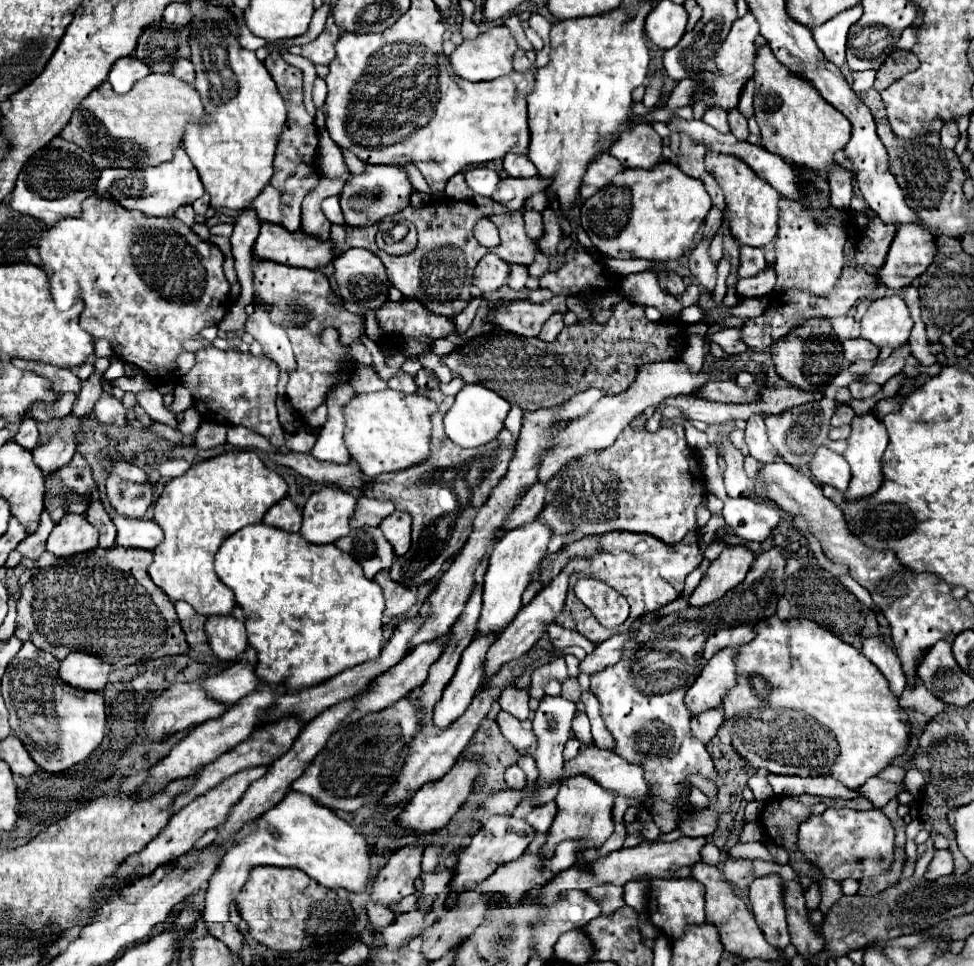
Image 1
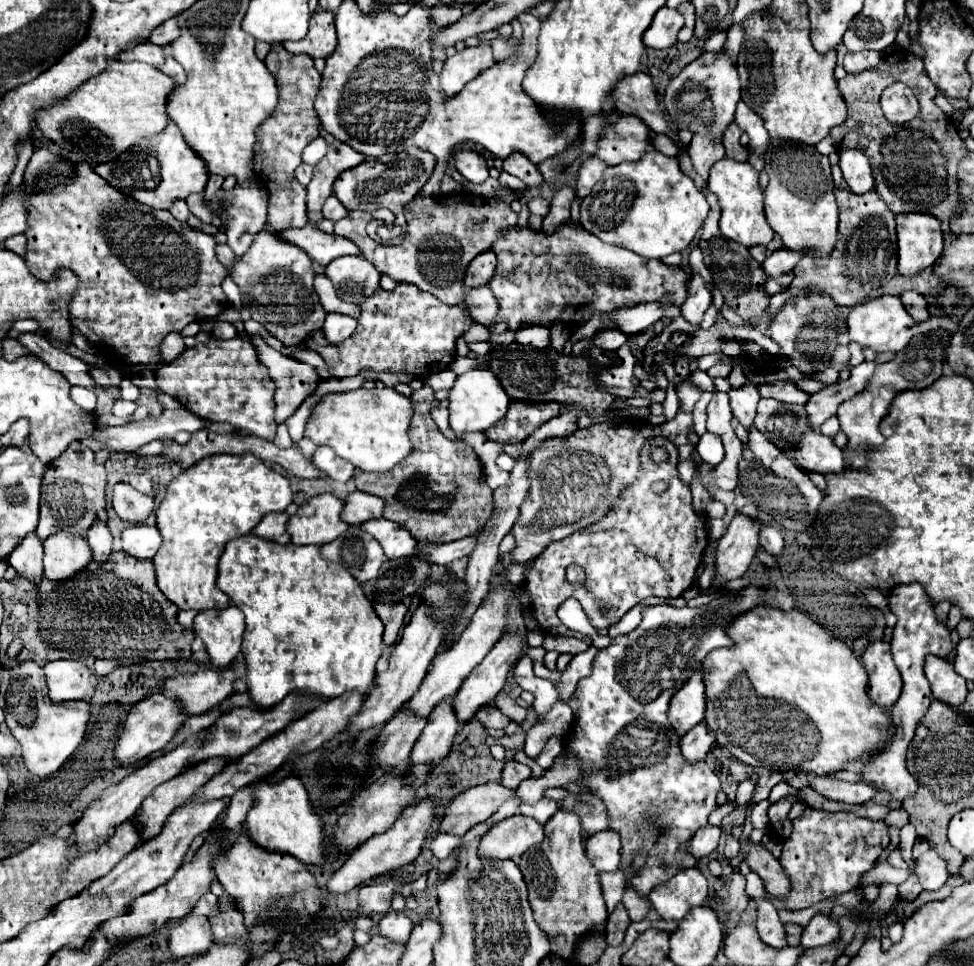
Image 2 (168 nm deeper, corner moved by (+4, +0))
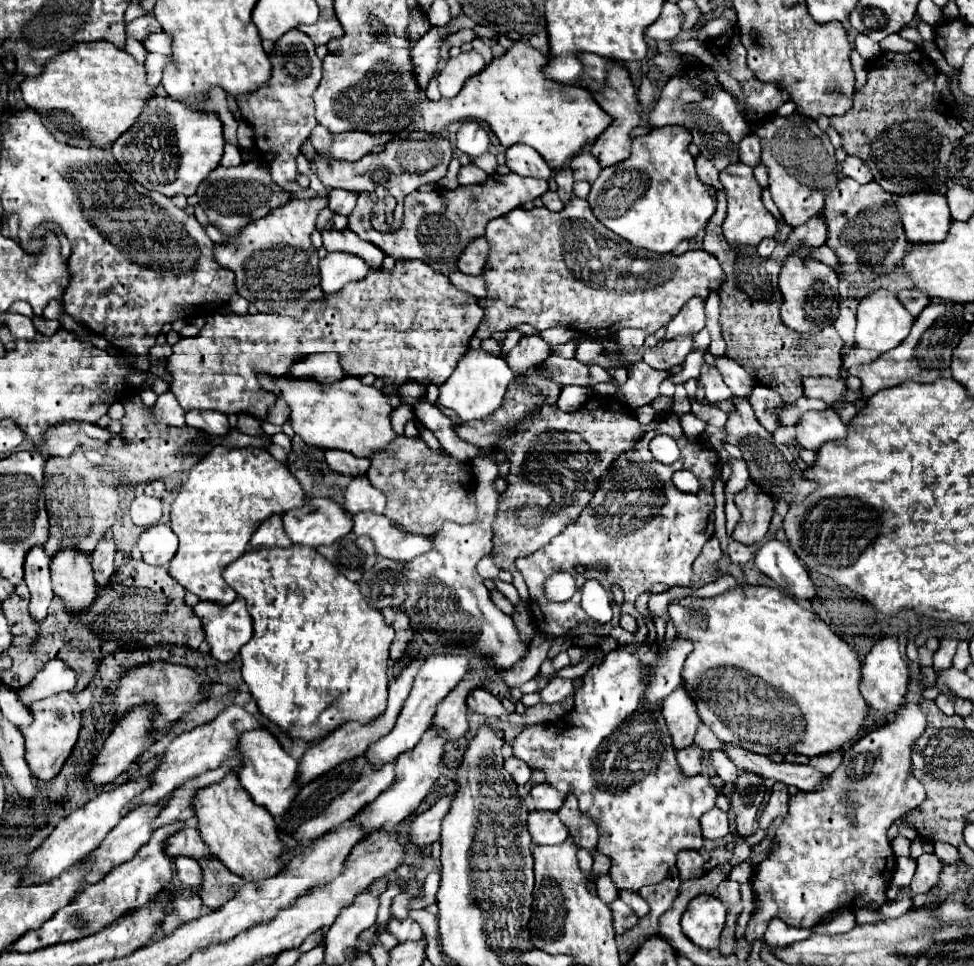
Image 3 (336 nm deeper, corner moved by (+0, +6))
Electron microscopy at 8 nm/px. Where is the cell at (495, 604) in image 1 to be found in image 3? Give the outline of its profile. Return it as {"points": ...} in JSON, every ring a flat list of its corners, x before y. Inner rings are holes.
{"points":[[432,654,426,658,424,666,420,668,420,672,416,674,412,692,396,720,396,726,390,734,386,734,384,738,380,738,378,742,374,742,368,750,366,756,372,756,374,764,386,764,386,760,394,760,400,752,406,752,410,748,414,748,420,740,420,736,430,728,432,718,436,714,438,704,456,688,456,684,464,678,468,670,468,656,454,656,454,654]]}

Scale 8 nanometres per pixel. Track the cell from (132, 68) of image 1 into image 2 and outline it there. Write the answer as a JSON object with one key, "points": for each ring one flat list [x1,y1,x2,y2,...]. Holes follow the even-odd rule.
{"points":[[140,42,140,46,132,46,120,54,122,60,138,60,152,66,164,64,164,50,162,46,156,46,152,42],[126,56,126,58,124,58]]}

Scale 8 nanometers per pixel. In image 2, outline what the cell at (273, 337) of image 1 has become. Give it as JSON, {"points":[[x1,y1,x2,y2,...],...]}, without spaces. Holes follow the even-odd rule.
{"points":[[252,336,252,342,256,344,258,358,262,364,268,366,272,380,276,382,274,402,276,402,276,422,284,422,288,416,296,412,296,408,314,394,316,386,320,384,320,376,314,366,290,360,270,348,260,336]]}

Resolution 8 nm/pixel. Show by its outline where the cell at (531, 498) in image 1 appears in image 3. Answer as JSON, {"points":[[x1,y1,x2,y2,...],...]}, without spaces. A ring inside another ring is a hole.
{"points":[[358,512,352,516,354,520,354,532,356,536,370,536,376,546,376,554,382,558,408,562,420,554,426,554,432,550,432,538,410,534,404,528,396,526,392,520,388,520,384,514,372,514,372,512]]}

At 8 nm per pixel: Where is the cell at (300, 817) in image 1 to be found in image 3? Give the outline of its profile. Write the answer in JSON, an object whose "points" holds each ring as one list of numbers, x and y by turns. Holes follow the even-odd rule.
{"points":[[266,728,246,732,242,736,242,752,244,752,244,760,248,760,248,764,244,764,244,772,240,772,240,776,238,776,242,788,250,794,250,798,258,806,264,806,272,816,288,814,288,810,292,808,292,804,300,792,298,762,282,750,282,746,274,738,274,734]]}

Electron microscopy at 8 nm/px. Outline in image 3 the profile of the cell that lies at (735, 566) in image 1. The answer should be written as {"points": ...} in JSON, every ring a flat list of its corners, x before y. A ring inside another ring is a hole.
{"points":[[752,482,734,498,742,518,732,532,732,538,744,546,760,542,768,534,768,524,774,514,774,502,762,494]]}

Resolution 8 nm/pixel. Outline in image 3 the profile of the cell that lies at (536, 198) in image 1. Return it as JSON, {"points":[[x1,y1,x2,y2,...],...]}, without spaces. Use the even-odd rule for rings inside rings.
{"points":[[548,190,548,192,542,196,542,202,544,202,544,206,546,206,548,210,552,210,552,212,560,212,560,210,564,208,564,204,562,204,560,198,558,198,558,194,552,192,552,190]]}

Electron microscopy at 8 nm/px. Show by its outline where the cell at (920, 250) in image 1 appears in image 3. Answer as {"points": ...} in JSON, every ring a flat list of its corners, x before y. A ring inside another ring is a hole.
{"points":[[918,192,916,196,900,196,896,206,910,244,936,244,946,240,952,220,944,196]]}

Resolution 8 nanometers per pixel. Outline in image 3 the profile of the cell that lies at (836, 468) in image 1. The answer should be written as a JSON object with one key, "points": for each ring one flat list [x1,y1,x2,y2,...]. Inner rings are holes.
{"points":[[828,408,828,412,806,412,796,424,796,442,806,450,820,450,826,442,844,440,848,428,842,424,838,414]]}

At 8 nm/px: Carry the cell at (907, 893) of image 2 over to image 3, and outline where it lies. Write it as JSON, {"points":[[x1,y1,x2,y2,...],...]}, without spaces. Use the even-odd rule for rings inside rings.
{"points":[[900,892,894,902,880,906,878,912,880,912,882,918,898,918,898,916,906,914,910,908,912,908,912,894,910,892]]}

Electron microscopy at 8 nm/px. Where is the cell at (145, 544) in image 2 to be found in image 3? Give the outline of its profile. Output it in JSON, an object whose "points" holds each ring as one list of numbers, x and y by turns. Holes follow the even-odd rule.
{"points":[[156,524,146,528,138,536,138,550,142,552,142,560,146,564,164,566,172,560,178,550,178,538,166,524]]}

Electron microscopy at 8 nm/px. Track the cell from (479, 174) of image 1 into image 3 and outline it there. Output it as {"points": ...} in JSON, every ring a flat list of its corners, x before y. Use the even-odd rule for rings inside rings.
{"points":[[464,122,460,126,456,138,458,138,458,142,456,142,458,150,468,154,472,160,488,152,490,140,488,140,486,130,478,122]]}

